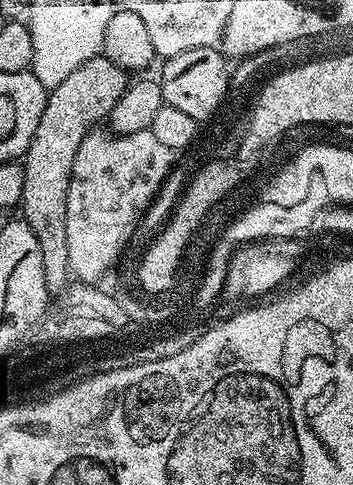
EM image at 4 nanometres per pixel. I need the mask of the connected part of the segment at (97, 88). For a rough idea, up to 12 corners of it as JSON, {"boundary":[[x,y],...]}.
{"boundary":[[102,55],[46,95],[23,157],[19,212],[51,292],[71,282],[67,190],[75,154],[121,101]]}

